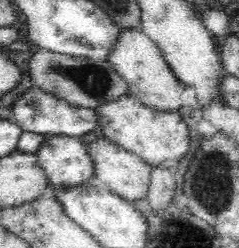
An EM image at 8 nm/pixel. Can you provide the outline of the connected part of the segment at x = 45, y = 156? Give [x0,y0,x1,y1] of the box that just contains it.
[36,135,95,190]

